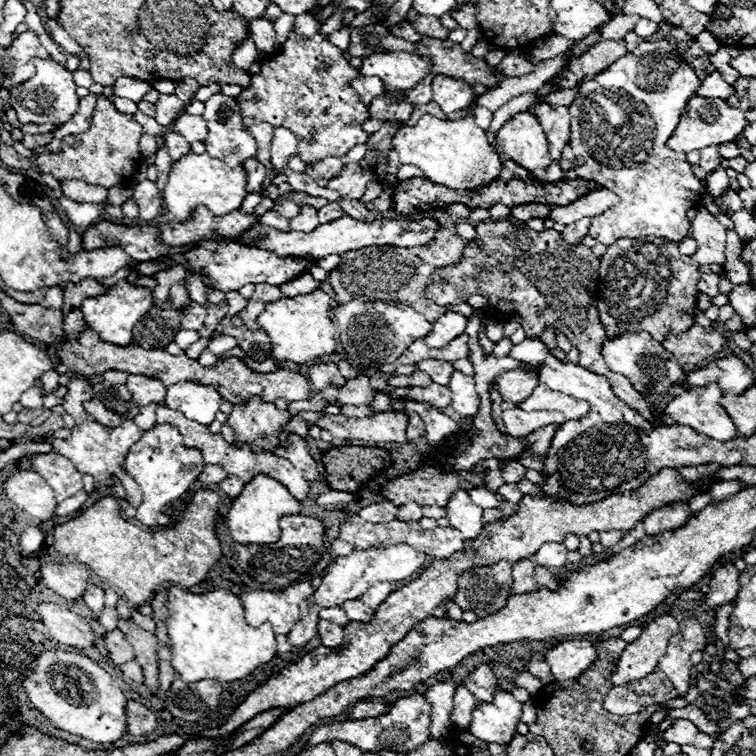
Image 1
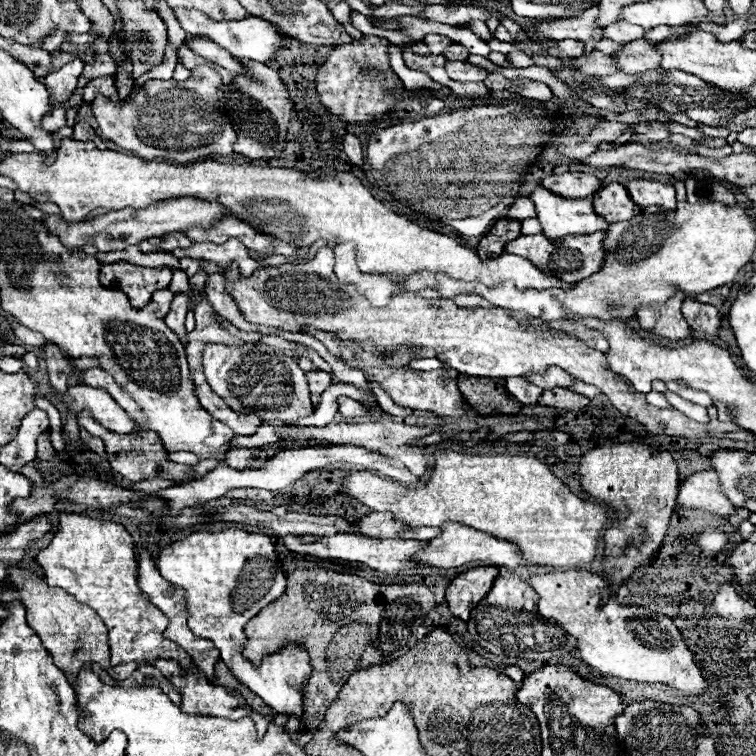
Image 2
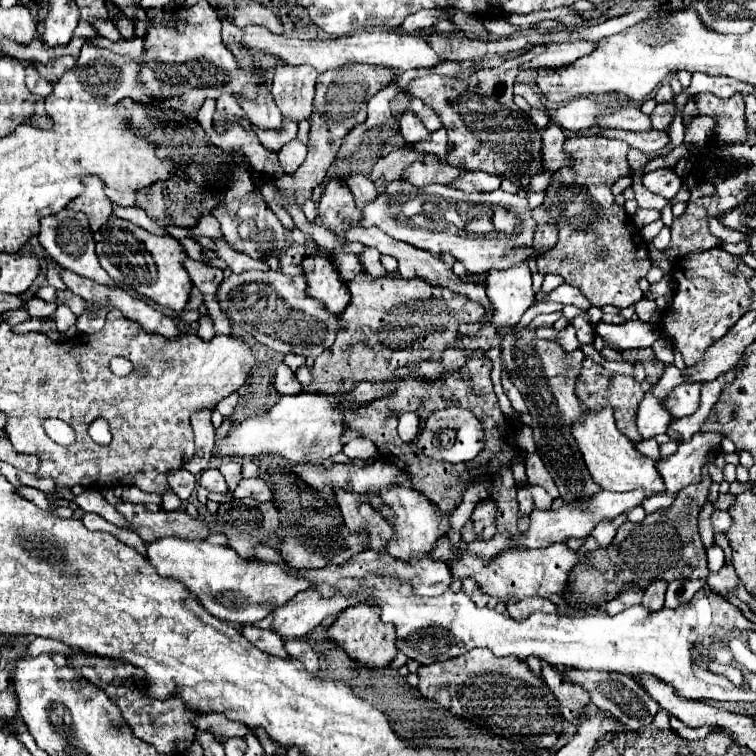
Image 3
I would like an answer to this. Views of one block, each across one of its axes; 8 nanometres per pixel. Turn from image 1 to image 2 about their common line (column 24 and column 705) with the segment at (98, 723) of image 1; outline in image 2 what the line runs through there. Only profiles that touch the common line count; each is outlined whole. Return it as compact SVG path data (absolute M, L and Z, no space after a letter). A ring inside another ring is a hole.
M578 568L568 572L534 574L530 584L540 596L538 612L546 618L552 616L568 634L576 636L582 660L596 670L614 678L666 684L688 696L702 694L708 688L702 686L706 680L674 622L642 606L620 604L616 600L616 592L612 592L608 582L600 576ZM602 592L610 594L606 604L600 604Z

